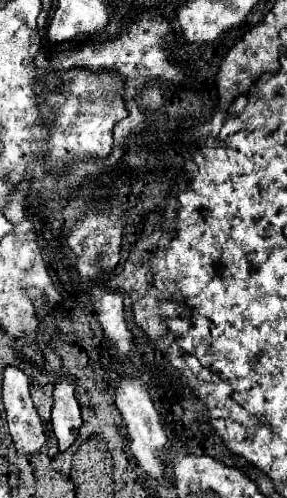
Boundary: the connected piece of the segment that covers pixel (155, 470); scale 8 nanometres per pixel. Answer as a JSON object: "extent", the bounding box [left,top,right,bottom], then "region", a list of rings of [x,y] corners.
{"extent":[116,378,166,480],"region":[[[138,378],[118,380],[118,386],[116,386],[116,408],[118,408],[118,412],[120,412],[122,420],[124,420],[124,426],[128,430],[128,438],[130,438],[130,450],[136,456],[140,468],[146,474],[150,474],[152,478],[162,480],[164,478],[164,464],[160,464],[160,460],[154,456],[154,452],[164,448],[166,434],[164,434],[164,428],[160,424],[160,416],[154,410],[154,404],[152,404],[152,400],[148,396],[146,384],[142,380],[138,380]]]}

